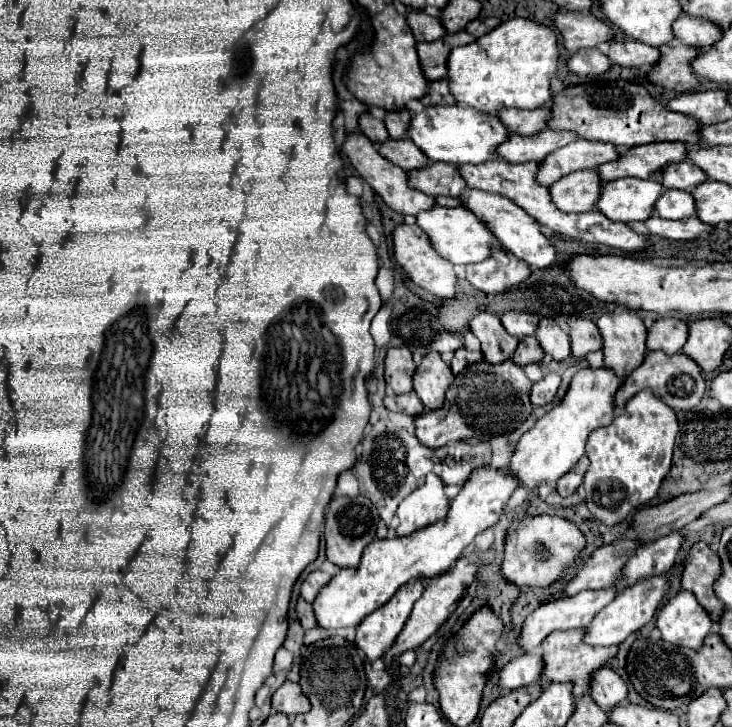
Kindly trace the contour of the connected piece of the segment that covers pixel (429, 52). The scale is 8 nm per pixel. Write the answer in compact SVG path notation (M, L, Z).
M457 32L455 36L445 34L443 38L435 40L435 42L421 42L417 44L417 54L419 54L419 64L423 68L423 74L427 80L439 80L445 78L447 74L447 56L451 52L451 48L455 46L463 46L463 44L471 44L477 38L463 32Z

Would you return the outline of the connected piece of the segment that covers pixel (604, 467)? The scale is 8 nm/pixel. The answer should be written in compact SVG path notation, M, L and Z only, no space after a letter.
M653 392L633 396L621 414L609 424L591 432L587 440L587 456L591 466L583 486L587 490L589 510L607 526L625 520L633 510L657 496L659 484L671 468L675 438L679 432L677 414L663 404Z

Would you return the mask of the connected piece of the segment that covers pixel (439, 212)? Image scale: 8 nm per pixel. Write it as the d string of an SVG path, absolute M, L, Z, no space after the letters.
M435 206L427 212L419 212L417 224L419 224L419 228L423 228L423 232L427 234L427 238L431 240L431 246L439 252L439 256L449 260L451 264L463 266L463 264L471 264L471 262L481 262L489 256L489 248L495 244L495 238L487 230L487 226L481 224L477 220L477 216L465 208Z

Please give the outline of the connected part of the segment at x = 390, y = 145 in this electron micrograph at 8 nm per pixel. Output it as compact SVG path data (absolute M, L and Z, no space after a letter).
M389 138L383 144L379 144L379 152L383 158L391 160L399 168L403 168L405 172L415 170L415 168L423 168L429 162L427 156L407 138L401 138L401 140Z

